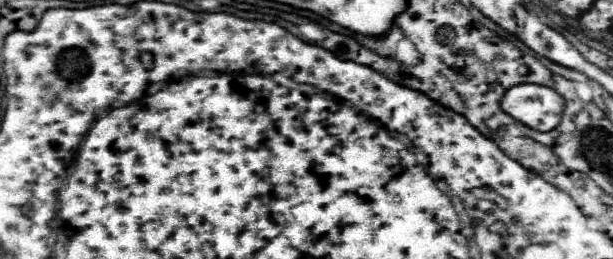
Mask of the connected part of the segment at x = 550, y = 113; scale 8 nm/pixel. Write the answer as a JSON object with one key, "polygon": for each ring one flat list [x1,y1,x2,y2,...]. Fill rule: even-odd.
{"polygon":[[515,85,511,87,501,107,507,115,537,131,551,131,561,123,563,97,545,85]]}

